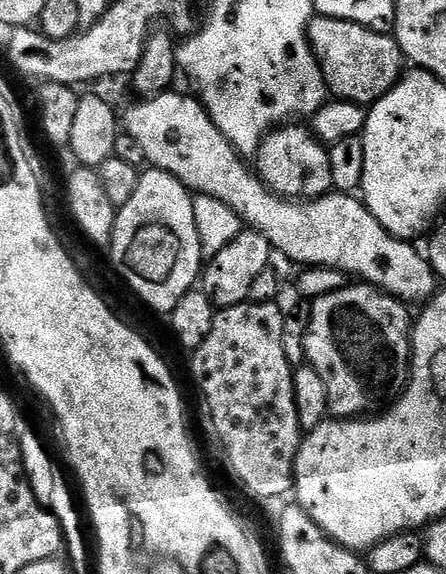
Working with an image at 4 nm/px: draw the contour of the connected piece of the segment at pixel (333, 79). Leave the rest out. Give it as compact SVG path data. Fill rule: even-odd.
M313 17L308 24L308 43L312 46L316 63L320 65L327 93L365 108L393 90L406 70L406 59L400 51L400 44L391 33L380 34L357 22Z

